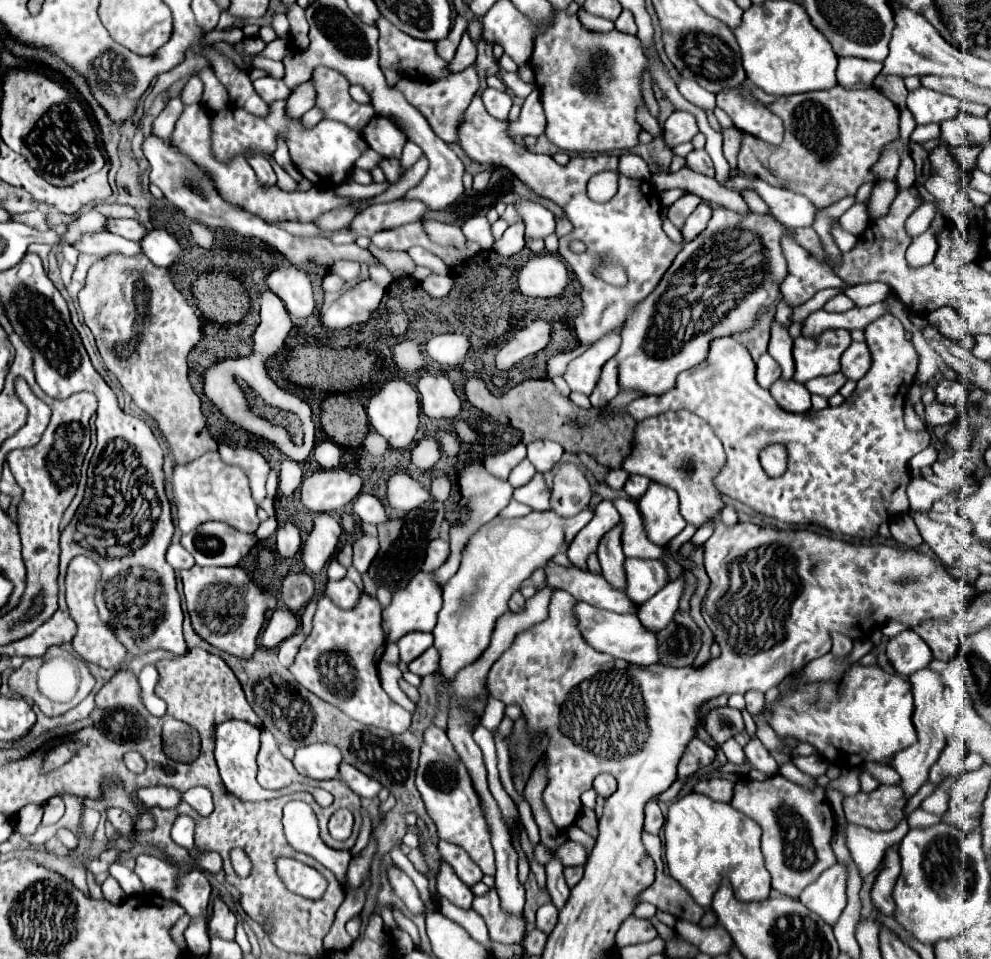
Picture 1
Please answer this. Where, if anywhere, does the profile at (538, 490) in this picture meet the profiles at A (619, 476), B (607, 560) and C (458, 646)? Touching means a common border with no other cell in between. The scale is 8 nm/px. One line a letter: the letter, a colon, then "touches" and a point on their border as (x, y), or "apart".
A: apart
B: apart
C: touches (541, 511)

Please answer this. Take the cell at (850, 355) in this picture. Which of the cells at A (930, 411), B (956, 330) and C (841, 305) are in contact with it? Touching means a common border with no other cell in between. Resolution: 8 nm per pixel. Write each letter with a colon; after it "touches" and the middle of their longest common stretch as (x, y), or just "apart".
A: apart
B: apart
C: apart

